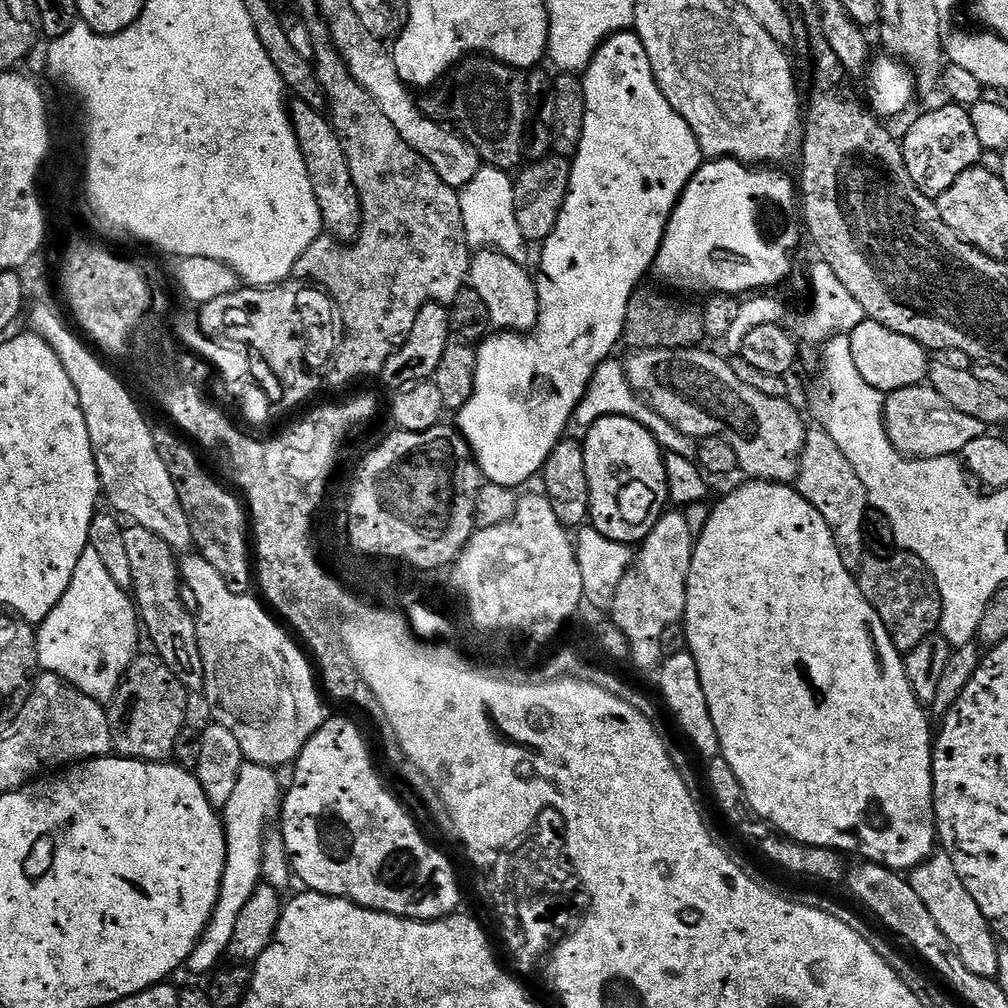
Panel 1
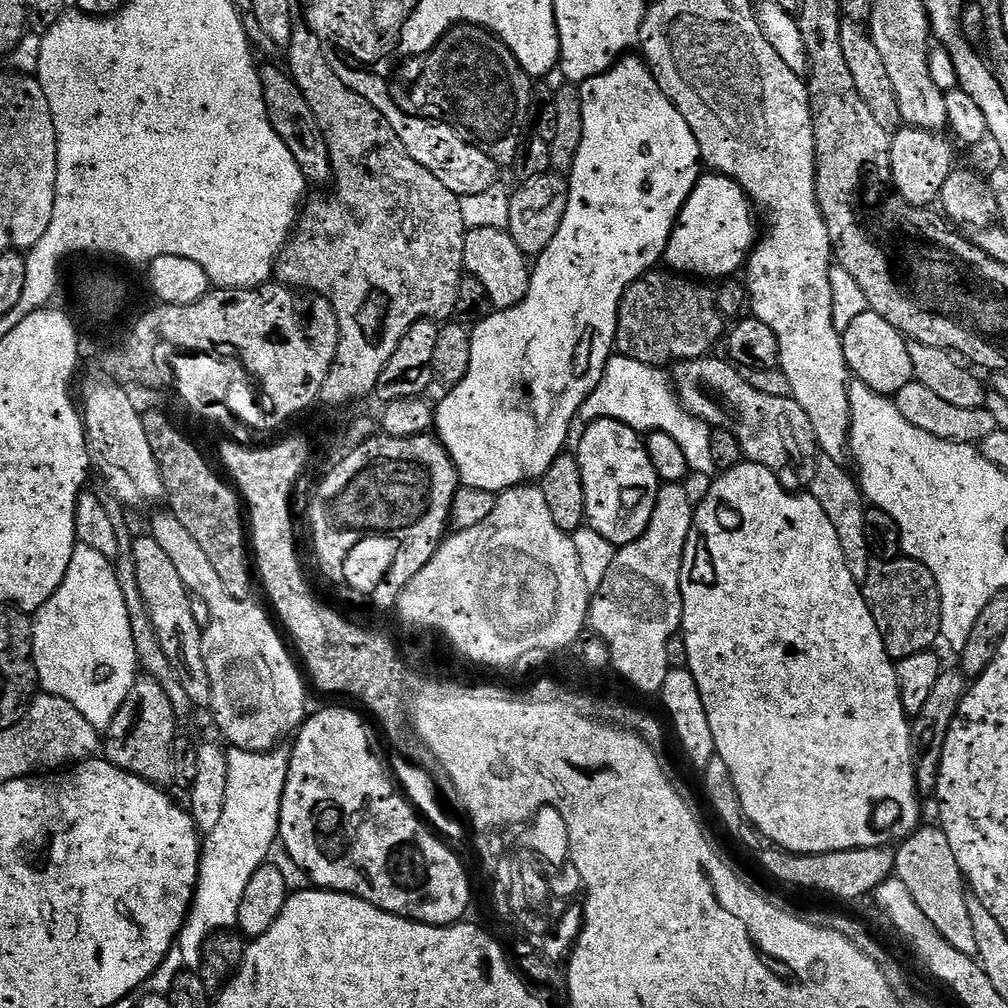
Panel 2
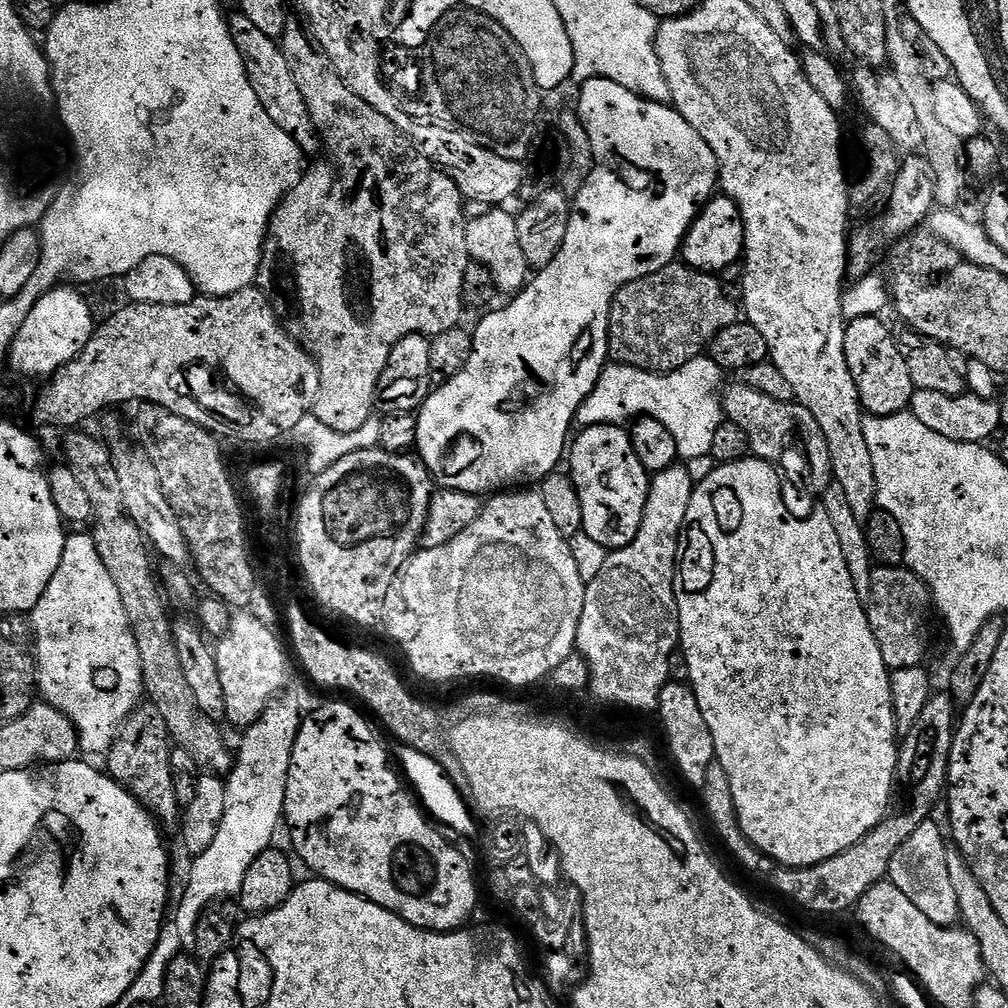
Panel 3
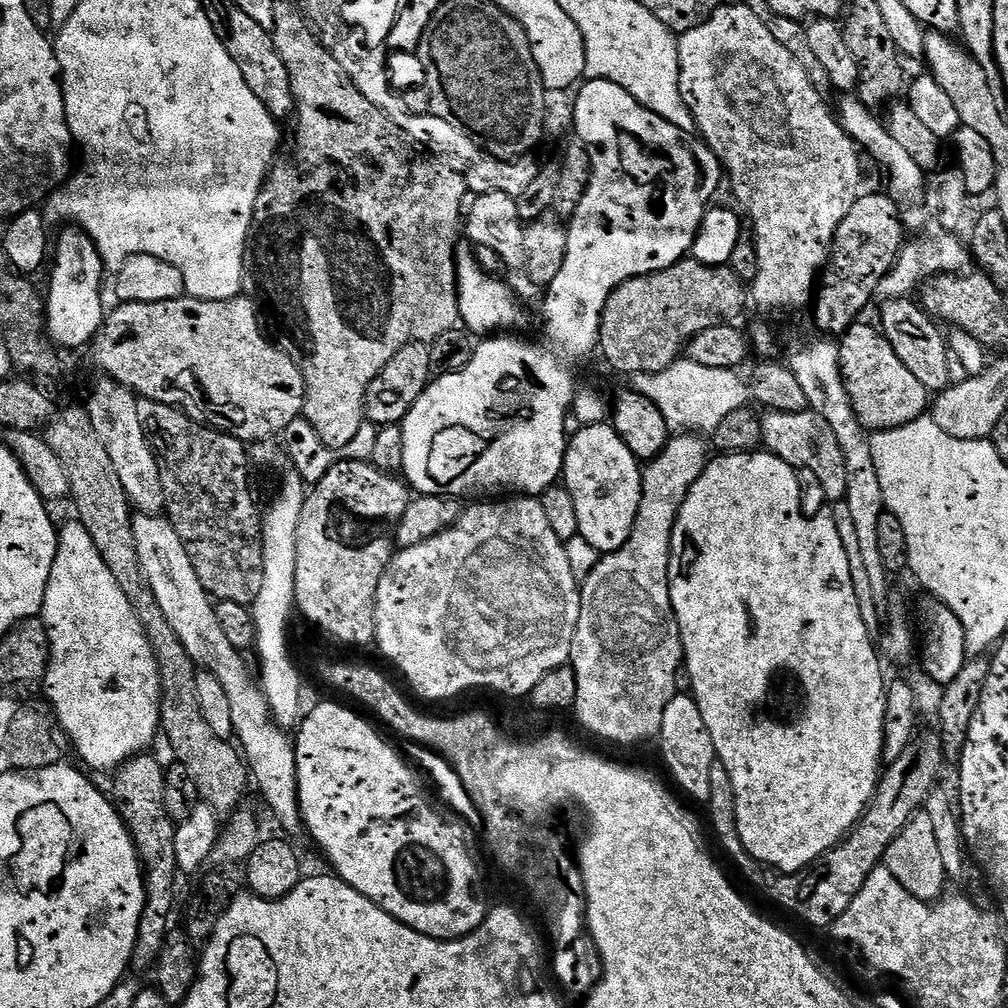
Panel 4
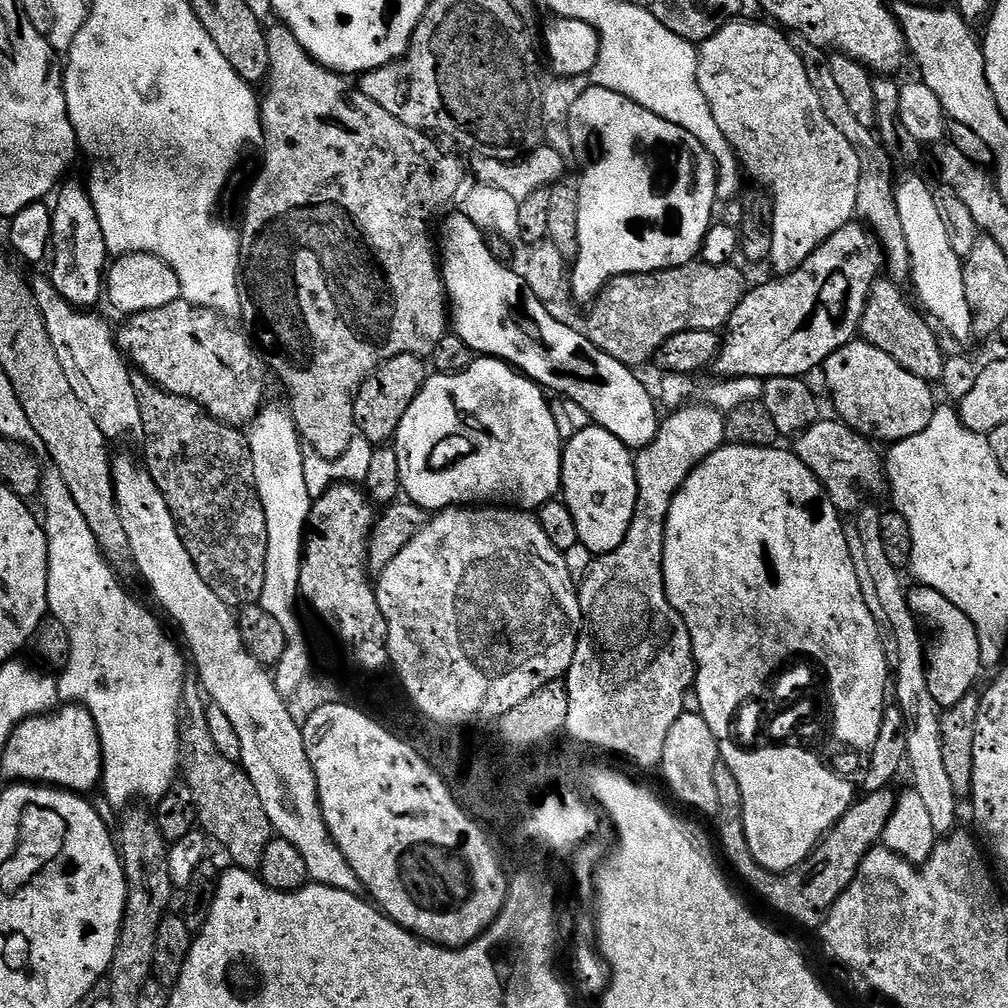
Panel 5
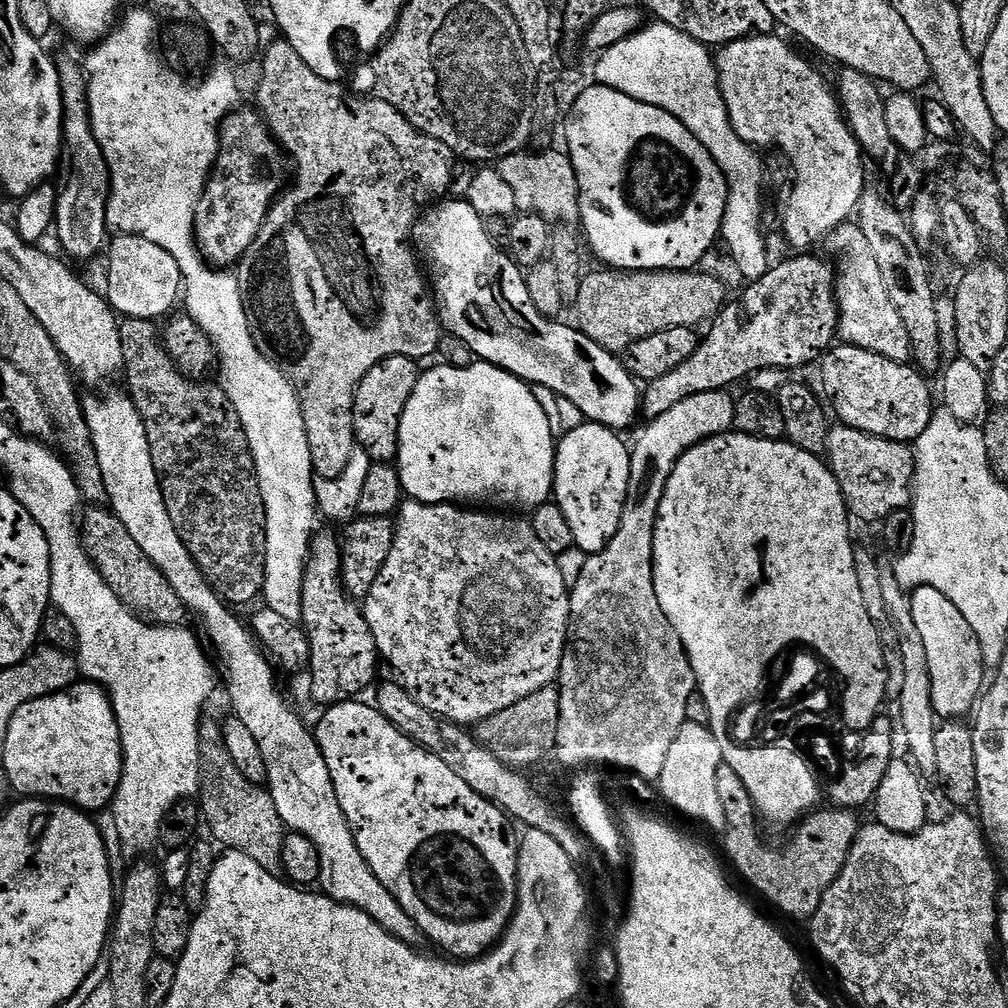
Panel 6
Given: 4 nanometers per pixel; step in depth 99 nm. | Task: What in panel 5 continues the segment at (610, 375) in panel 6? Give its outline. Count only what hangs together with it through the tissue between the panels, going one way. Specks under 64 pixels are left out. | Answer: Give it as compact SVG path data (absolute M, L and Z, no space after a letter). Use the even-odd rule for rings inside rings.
M456 214L456 216L443 217L444 229L439 229L438 232L438 260L442 265L442 275L444 277L444 290L448 294L448 302L450 305L450 320L454 325L455 335L462 338L462 342L466 342L466 346L470 346L473 353L479 354L484 358L491 358L493 360L504 360L506 363L511 364L517 372L528 377L533 384L540 385L541 388L547 390L549 393L555 394L557 397L564 400L573 400L578 402L578 406L582 406L582 410L586 410L586 414L590 414L593 425L597 428L604 428L610 434L614 434L614 438L618 438L625 444L629 450L639 450L650 446L650 442L654 442L654 438L660 429L660 422L662 419L661 413L656 413L658 409L657 401L648 393L648 388L639 380L637 373L626 367L622 362L618 362L618 358L610 358L610 354L606 354L602 350L598 350L598 346L594 346L594 342L590 342L590 338L583 331L580 332L576 328L571 328L568 324L563 324L558 317L552 316L552 312L547 303L538 299L530 290L530 286L526 286L523 275L519 271L516 272L512 268L507 268L502 261L496 260L494 253L488 249L485 233L481 232L478 226L474 226L474 222L470 222L470 218L466 218L463 214Z

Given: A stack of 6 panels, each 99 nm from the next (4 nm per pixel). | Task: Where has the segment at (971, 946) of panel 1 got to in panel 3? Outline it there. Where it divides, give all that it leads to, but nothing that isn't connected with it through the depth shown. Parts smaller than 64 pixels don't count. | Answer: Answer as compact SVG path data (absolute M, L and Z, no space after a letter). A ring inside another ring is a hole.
M935 819L922 822L922 826L918 826L918 830L914 830L914 834L910 834L910 838L906 838L902 846L898 846L898 854L894 854L890 861L887 875L890 883L898 886L898 890L902 890L902 894L906 894L906 898L910 898L910 902L914 902L914 906L918 906L918 910L922 910L922 914L930 918L930 922L943 928L951 928L960 920L958 897L954 894L950 865L946 862L950 851L950 844L947 843L949 841L945 829L943 832L935 824Z

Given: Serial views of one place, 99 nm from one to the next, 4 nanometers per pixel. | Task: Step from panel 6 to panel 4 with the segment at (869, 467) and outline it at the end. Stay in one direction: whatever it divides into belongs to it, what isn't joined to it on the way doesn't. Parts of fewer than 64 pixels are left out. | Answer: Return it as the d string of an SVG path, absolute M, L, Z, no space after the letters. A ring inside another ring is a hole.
M811 410L800 413L780 413L765 411L760 425L762 426L763 447L775 452L785 460L791 468L803 470L809 468L814 479L820 483L828 502L843 501L846 494L846 460L842 458L842 446L838 446L838 438L834 438L834 430L822 418Z

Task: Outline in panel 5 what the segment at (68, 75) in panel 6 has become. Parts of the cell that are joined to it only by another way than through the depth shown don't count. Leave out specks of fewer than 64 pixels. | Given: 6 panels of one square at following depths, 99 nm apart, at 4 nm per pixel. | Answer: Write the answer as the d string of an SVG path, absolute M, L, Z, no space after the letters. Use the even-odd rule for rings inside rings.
M83 183L68 184L55 193L52 208L52 243L50 261L53 268L50 273L52 285L78 308L91 309L106 292L106 269L110 264L110 253L106 238L102 238L102 222L94 210L87 187Z

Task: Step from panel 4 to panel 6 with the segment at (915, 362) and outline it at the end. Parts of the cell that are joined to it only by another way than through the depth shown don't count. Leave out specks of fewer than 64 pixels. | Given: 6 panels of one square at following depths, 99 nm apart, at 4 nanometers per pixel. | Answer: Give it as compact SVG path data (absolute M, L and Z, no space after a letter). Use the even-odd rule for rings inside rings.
M859 223L838 225L823 241L822 248L829 252L829 257L840 259L836 277L836 305L840 311L836 331L839 339L850 346L870 350L882 358L890 358L890 362L909 363L912 358L910 336L906 334L906 326L898 310L894 310L894 302L890 302L890 294L886 294L882 270L878 270L878 262L874 262L874 254Z

